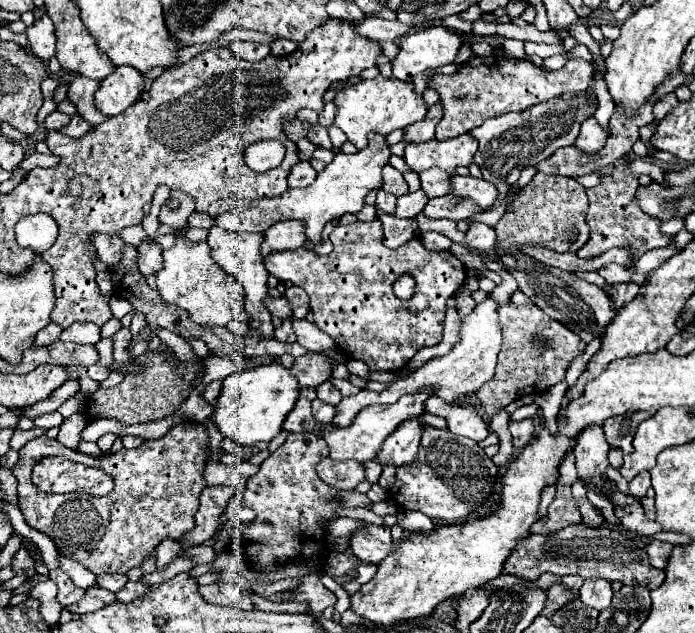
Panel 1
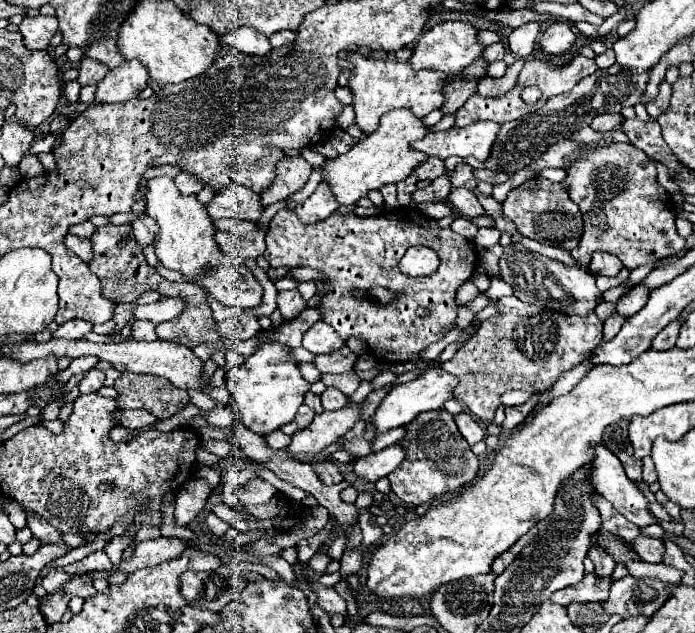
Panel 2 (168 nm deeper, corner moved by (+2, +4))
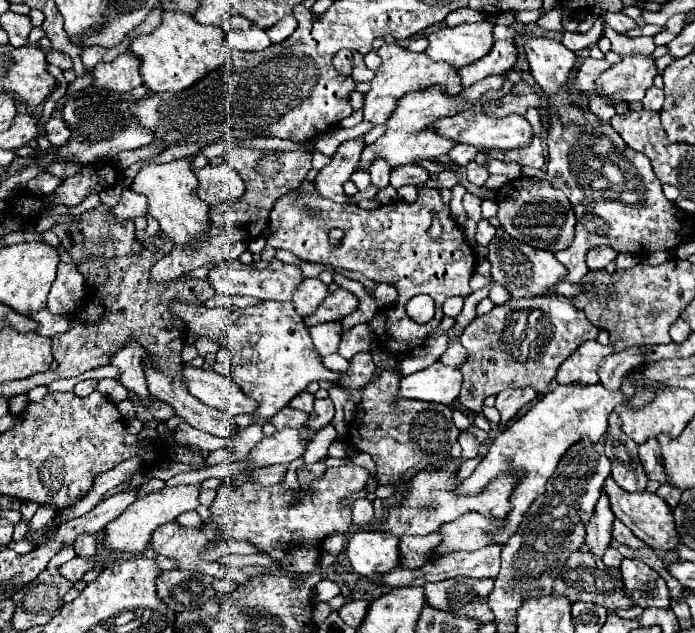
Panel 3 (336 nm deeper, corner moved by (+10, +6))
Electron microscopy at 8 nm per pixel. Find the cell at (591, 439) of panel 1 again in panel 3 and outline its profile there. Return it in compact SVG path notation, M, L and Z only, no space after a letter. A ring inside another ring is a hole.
M611 478L605 480L605 492L607 492L609 500L611 500L611 508L613 508L613 514L617 516L617 520L621 520L649 548L663 550L663 552L671 552L671 550L677 548L679 534L675 530L673 512L671 512L671 508L667 506L667 502L663 498L659 498L657 494L651 494L651 492L639 492L639 494L625 492L625 490L617 488Z

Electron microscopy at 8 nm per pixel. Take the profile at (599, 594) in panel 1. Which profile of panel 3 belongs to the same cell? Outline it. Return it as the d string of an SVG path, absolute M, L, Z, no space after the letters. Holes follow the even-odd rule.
M601 492L599 500L595 504L593 516L587 522L587 538L585 538L595 556L605 554L605 548L611 542L611 522L613 520L615 518L613 518L613 512L609 506L609 498L605 496L605 492Z

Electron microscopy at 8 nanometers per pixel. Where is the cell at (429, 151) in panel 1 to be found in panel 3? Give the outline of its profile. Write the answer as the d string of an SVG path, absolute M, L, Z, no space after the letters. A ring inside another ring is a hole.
M479 102L479 104L473 104L471 108L467 108L465 112L441 118L437 122L437 132L445 134L447 138L457 138L457 142L461 142L461 144L473 144L481 152L489 150L489 148L511 150L511 148L521 148L521 146L531 144L533 128L531 128L531 124L527 122L525 116L509 114L509 116L503 116L503 118L495 118L495 116L485 114L483 106L485 106L485 102Z

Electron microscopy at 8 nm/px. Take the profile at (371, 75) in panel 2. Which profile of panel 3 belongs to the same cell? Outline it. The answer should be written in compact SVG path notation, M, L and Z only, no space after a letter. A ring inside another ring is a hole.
M383 44L379 48L379 56L383 58L381 68L377 70L377 76L371 80L371 90L365 94L365 120L373 124L385 124L389 114L397 108L397 100L403 98L411 90L423 90L435 84L441 84L449 90L449 94L459 94L461 78L459 70L447 62L433 62L425 52L409 52L407 48L399 44Z

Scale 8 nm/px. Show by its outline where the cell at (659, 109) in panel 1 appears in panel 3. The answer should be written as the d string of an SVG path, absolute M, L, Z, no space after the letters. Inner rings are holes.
M651 86L643 98L643 108L645 110L661 110L663 106L663 90L657 86Z

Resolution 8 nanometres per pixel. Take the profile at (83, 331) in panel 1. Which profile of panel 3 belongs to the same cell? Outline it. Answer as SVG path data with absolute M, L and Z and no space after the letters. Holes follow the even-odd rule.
M47 308L33 314L33 320L37 322L37 334L41 336L53 336L69 330L69 320L65 316L51 314Z

